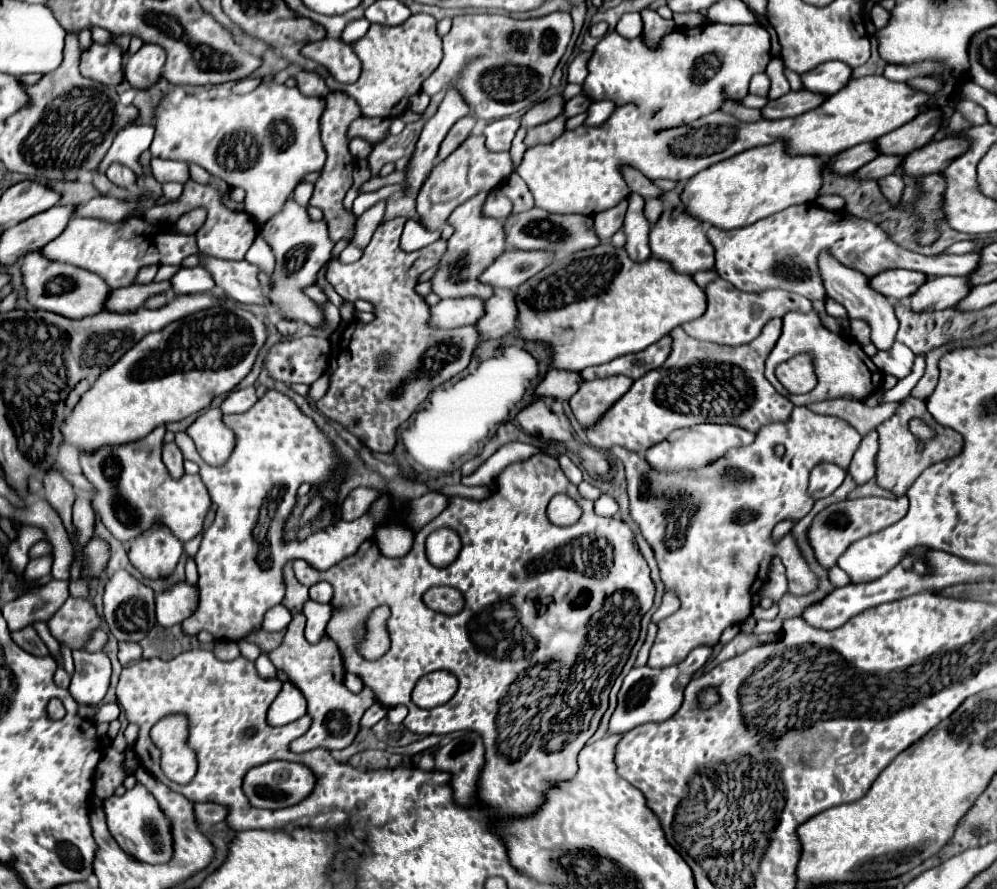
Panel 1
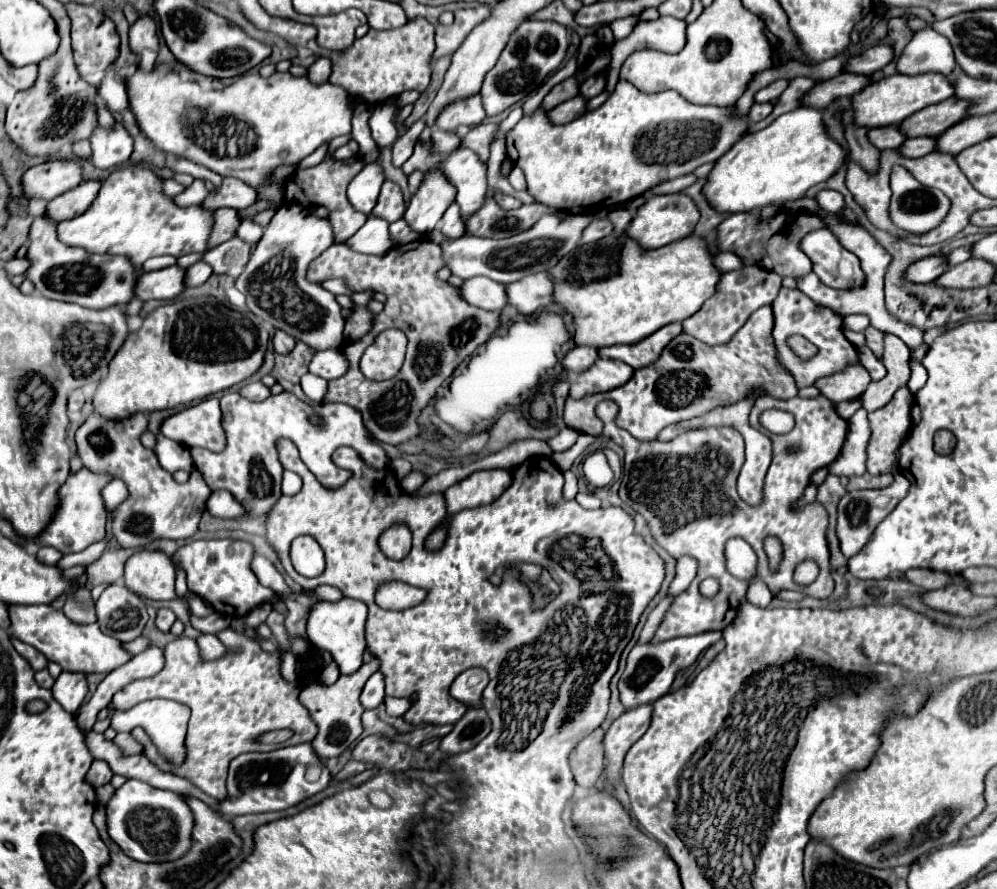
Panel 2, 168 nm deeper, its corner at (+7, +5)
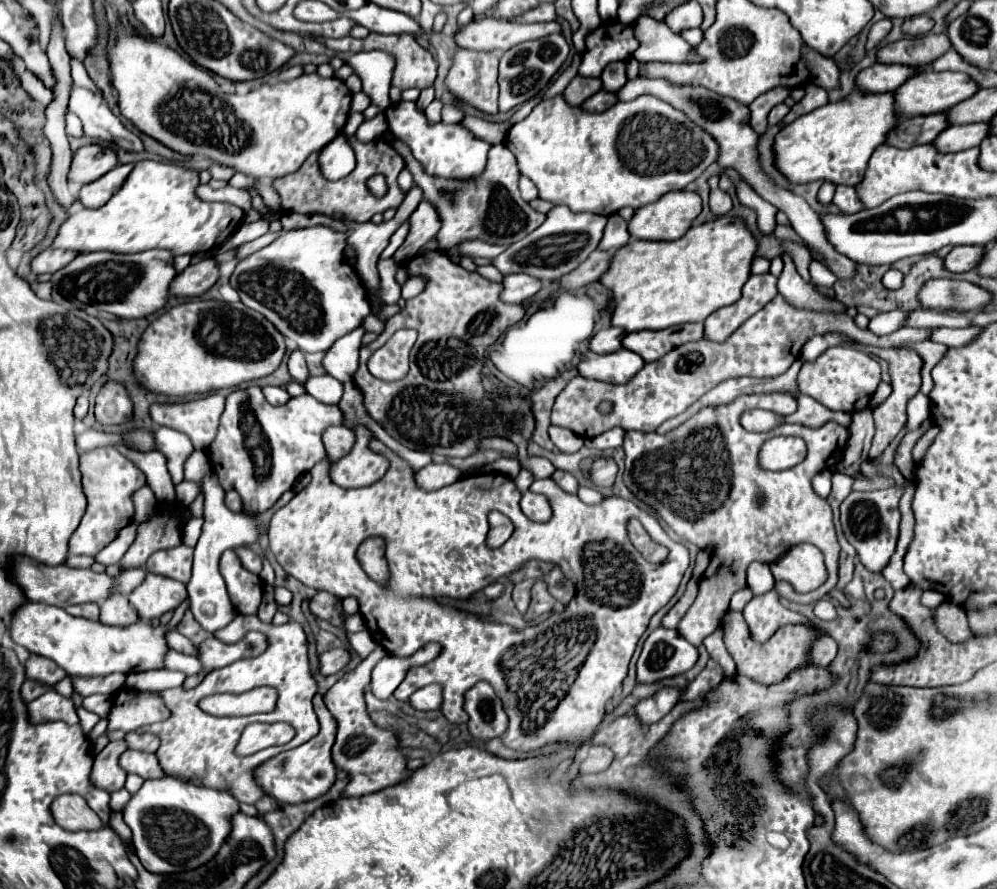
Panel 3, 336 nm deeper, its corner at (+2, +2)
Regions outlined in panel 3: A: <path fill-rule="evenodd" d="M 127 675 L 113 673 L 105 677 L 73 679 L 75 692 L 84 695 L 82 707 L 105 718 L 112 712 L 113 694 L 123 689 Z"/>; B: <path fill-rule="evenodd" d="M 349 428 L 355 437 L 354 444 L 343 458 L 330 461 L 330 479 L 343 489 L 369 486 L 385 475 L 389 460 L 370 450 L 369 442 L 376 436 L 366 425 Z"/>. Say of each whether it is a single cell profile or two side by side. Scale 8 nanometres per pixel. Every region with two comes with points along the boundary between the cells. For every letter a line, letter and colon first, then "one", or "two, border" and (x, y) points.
A: two, border (112, 695), (94, 693), (84, 697)
B: one

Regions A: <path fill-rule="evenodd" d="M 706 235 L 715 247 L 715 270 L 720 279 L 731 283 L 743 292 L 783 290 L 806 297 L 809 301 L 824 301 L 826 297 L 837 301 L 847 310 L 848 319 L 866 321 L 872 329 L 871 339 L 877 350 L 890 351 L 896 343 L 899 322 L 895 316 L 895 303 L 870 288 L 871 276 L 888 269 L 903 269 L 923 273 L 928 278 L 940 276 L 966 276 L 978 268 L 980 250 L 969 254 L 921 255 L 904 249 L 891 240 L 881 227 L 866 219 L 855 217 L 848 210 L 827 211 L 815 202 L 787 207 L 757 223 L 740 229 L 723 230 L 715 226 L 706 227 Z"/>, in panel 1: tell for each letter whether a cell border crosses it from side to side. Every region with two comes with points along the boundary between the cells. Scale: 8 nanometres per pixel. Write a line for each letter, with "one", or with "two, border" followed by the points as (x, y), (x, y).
A: two, border (869, 278), (861, 271), (841, 263), (828, 251), (822, 251), (817, 265), (826, 296)

